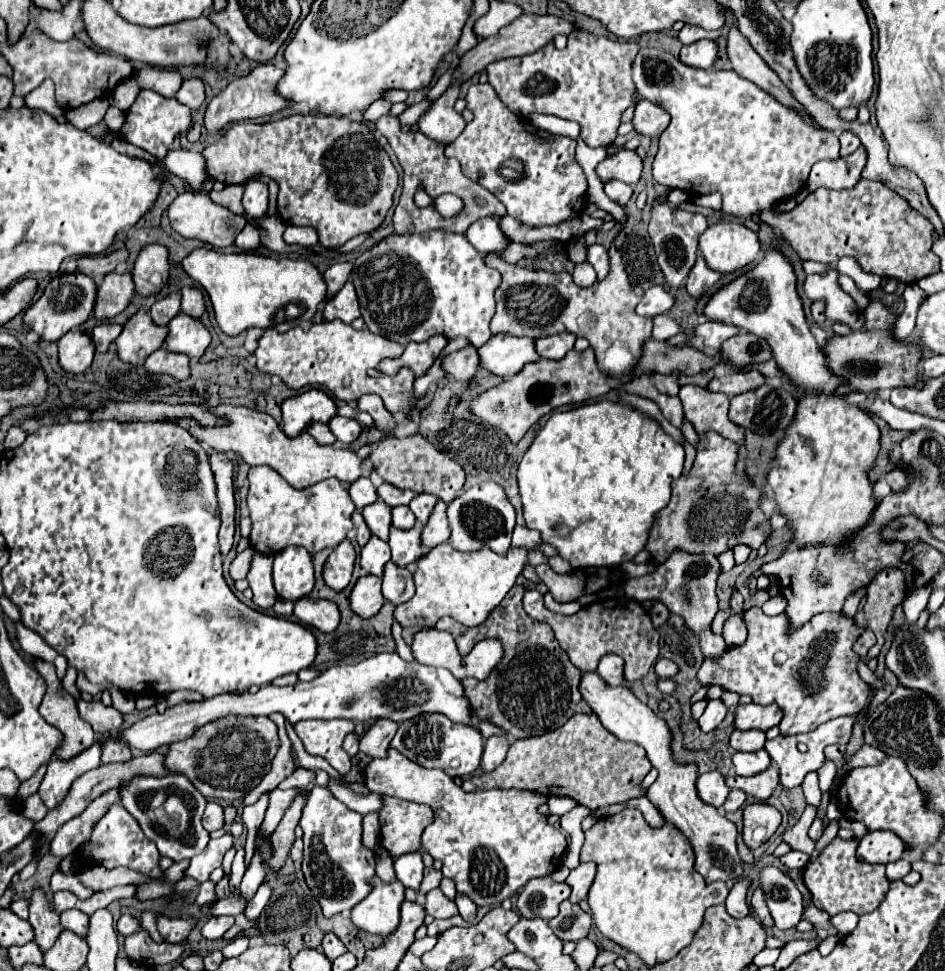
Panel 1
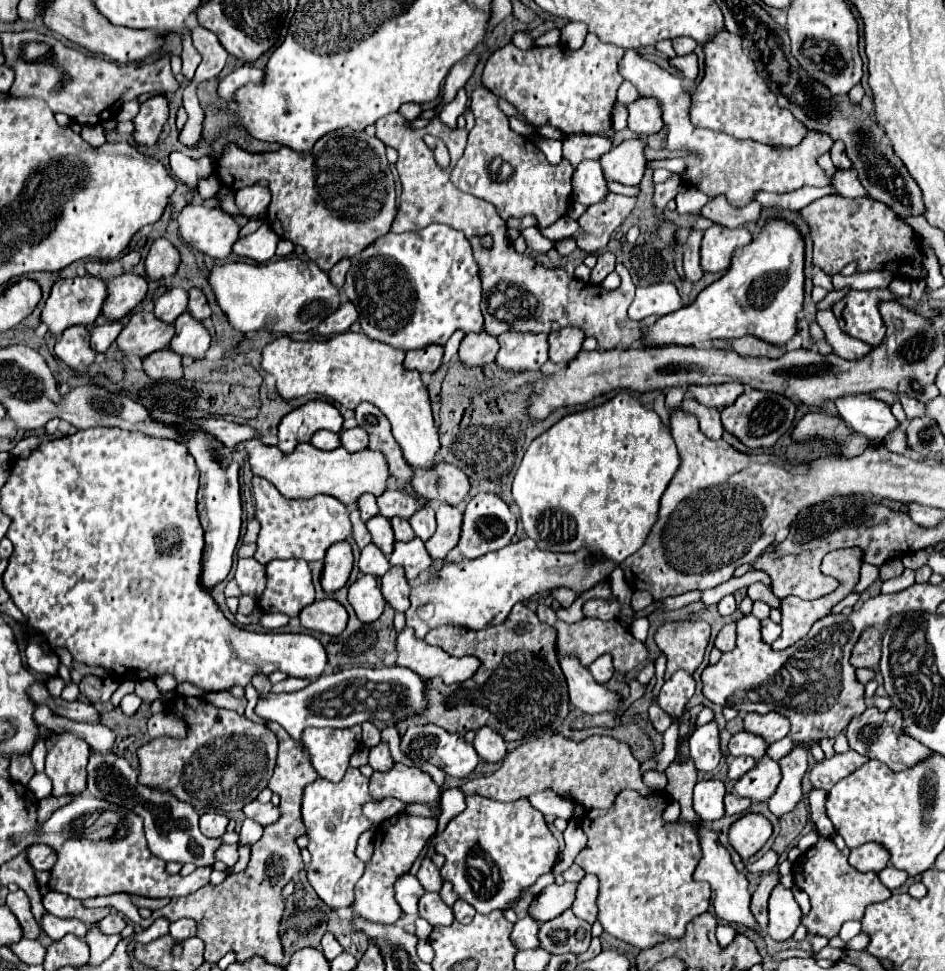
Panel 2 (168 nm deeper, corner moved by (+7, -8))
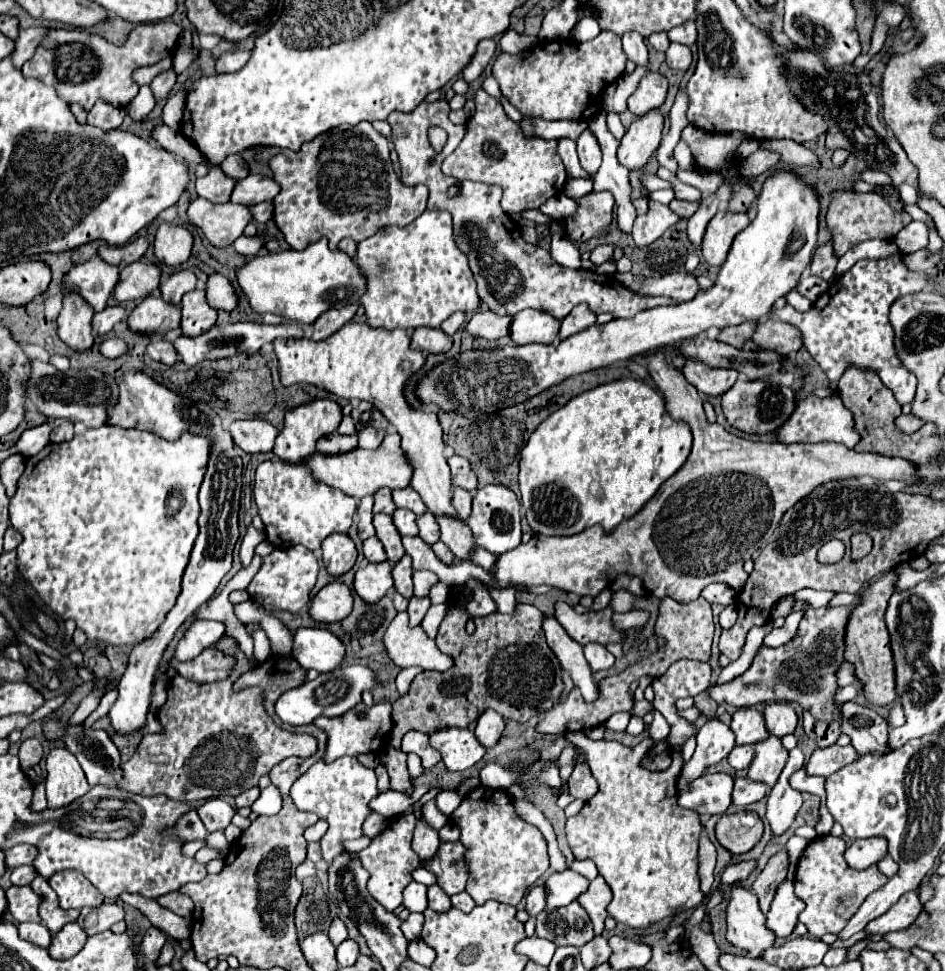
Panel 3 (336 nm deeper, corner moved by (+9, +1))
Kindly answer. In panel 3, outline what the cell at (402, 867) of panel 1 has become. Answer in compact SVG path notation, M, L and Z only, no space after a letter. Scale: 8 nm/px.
M411 881L403 891L403 907L411 913L423 913L427 909L427 887Z

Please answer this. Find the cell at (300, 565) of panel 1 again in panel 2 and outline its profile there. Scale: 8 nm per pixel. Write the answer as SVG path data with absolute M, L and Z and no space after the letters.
M273 560L267 564L267 584L257 604L261 612L265 614L281 612L287 614L289 618L295 618L313 600L315 600L315 588L311 582L311 568L305 560Z

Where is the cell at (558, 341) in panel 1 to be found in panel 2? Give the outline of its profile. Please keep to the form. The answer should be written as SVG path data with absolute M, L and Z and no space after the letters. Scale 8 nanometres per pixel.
M565 326L549 334L549 360L551 362L569 362L573 360L583 346L585 332L577 326Z

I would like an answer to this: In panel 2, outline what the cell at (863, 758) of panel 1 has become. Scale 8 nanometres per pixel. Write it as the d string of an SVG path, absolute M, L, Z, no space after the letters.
M849 750L845 754L835 754L833 758L825 758L817 762L809 774L809 780L815 788L821 788L829 792L833 784L837 784L841 778L855 772L859 766L863 766L869 758L857 754L855 750Z

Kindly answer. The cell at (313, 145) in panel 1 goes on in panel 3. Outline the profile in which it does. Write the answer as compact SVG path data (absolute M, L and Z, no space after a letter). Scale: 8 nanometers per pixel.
M363 121L359 125L339 125L315 137L315 141L307 141L299 153L291 153L281 149L271 161L269 167L275 175L277 185L281 187L279 195L273 199L275 205L275 223L279 231L285 235L285 241L293 249L305 249L321 237L329 239L329 249L337 249L337 243L343 237L353 237L355 243L371 237L385 225L407 225L417 219L427 205L427 187L403 185L389 159L389 141L381 133L377 133L371 123Z

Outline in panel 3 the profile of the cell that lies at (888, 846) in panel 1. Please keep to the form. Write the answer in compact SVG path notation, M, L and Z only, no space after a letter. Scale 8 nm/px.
M869 837L857 839L845 851L845 859L855 869L867 869L873 863L879 863L887 855L887 839L883 837Z

